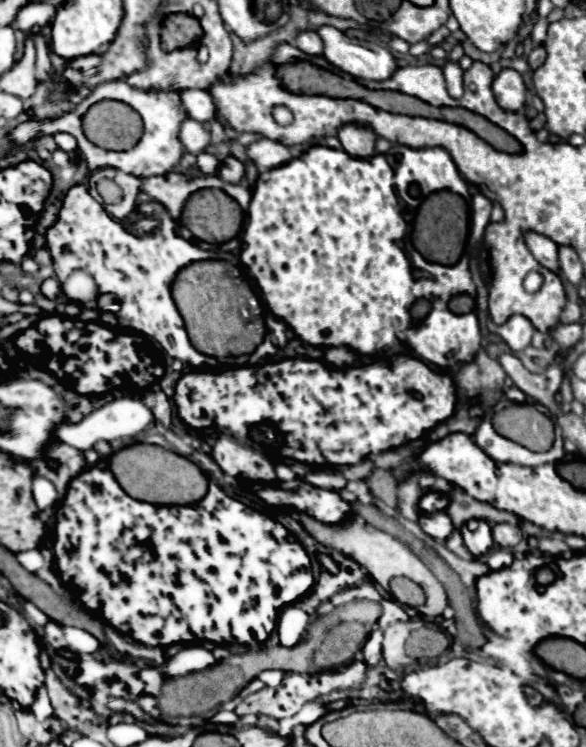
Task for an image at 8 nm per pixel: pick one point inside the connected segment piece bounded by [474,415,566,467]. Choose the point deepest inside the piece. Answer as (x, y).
(503, 450)

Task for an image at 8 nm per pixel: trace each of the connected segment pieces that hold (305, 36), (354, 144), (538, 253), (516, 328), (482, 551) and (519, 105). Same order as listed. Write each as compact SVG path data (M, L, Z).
M300 31L296 35L294 45L308 55L322 55L322 39L318 37L316 31Z
M342 125L338 131L338 139L346 153L352 157L372 157L374 155L374 143L376 133L366 125Z
M526 231L524 243L528 245L530 253L536 257L540 265L544 265L550 271L558 271L558 245L550 237L534 231Z
M514 315L510 317L504 325L500 325L496 329L496 333L502 337L502 341L512 349L512 351L520 351L524 347L530 345L532 335L534 335L534 325L522 317L522 315Z
M470 519L464 527L460 527L460 533L464 537L464 543L466 543L468 551L476 557L486 555L494 547L492 531L490 531L490 525L486 521Z
M502 69L492 83L496 101L506 111L522 111L526 103L526 87L518 71Z

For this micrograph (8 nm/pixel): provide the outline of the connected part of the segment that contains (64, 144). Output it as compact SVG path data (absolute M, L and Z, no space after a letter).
M56 133L56 135L54 135L54 141L56 141L58 149L62 149L62 151L66 151L66 153L72 153L72 151L78 149L76 139L74 139L70 133Z

